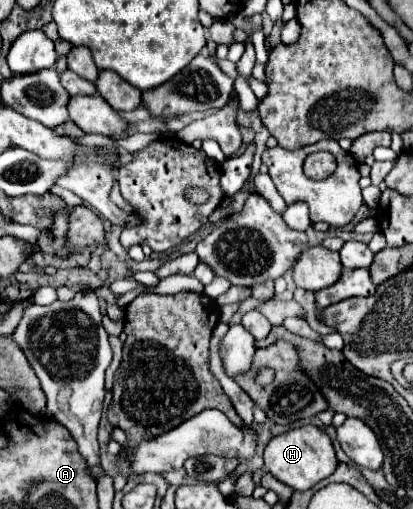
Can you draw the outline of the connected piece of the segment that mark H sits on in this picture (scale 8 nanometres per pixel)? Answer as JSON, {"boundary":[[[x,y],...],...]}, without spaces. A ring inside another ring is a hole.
{"boundary":[[[300,426],[300,428],[286,432],[286,434],[274,436],[268,442],[268,446],[264,450],[264,464],[276,480],[280,480],[282,484],[302,492],[302,490],[312,488],[316,482],[328,478],[336,470],[338,458],[336,458],[332,440],[328,438],[328,434],[322,428]]]}

